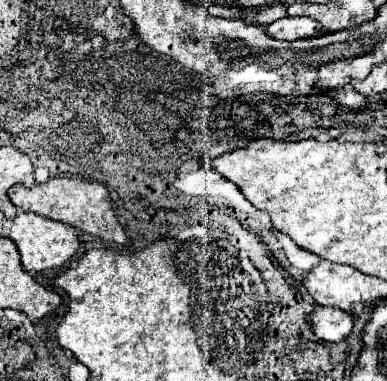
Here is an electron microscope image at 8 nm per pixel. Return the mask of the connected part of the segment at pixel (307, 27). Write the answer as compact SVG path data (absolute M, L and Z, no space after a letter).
M284 17L268 25L266 33L274 39L296 41L296 39L306 39L306 37L318 37L322 33L322 27L318 25L318 21L310 17Z

